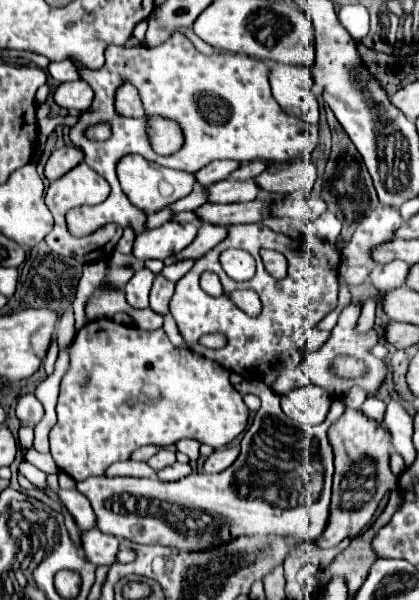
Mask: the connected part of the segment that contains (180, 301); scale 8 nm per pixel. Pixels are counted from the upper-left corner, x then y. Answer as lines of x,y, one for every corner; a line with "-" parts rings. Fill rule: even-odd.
260,223
232,225
228,227
228,237
212,251
208,251
204,257
200,257
194,263
194,267
176,283
176,293
170,299
170,313
176,319
182,339
194,353
220,363
232,373
262,377
264,371
276,365
284,355
288,355
294,349
302,349
308,341
308,335
336,307
338,265
340,265
340,251
326,241
314,237
304,241
292,241
286,235
268,231
-
230,247
244,249
256,259
256,275
250,281
234,281
222,271
218,257
222,251
-
260,249
274,249
288,259
288,275
280,283
264,269
260,259
-
204,271
214,271
216,275
220,275
224,287
222,297
212,297
202,291
198,281
-
236,289
254,289
260,295
262,313
258,317
248,317
228,299
228,295
-
214,331
220,331
228,337
228,345
224,349
214,351
198,343
202,335

